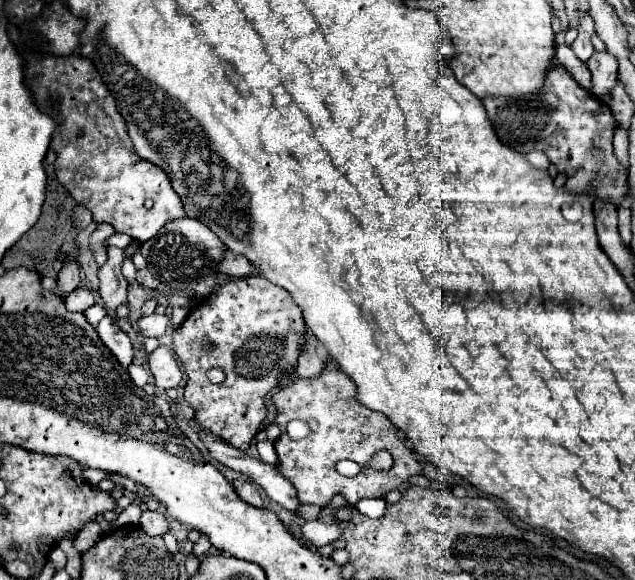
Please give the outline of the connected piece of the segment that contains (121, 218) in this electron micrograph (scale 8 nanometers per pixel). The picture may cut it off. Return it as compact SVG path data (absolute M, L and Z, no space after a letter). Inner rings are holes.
M28 53L24 57L26 87L34 93L40 111L58 121L50 142L58 155L58 161L54 161L56 177L80 205L92 211L96 223L110 223L118 233L148 241L168 221L186 217L182 199L174 193L166 173L134 155L126 121L122 121L114 97L90 59L70 55L68 75L68 57L36 59ZM146 199L154 201L152 209L144 207Z

